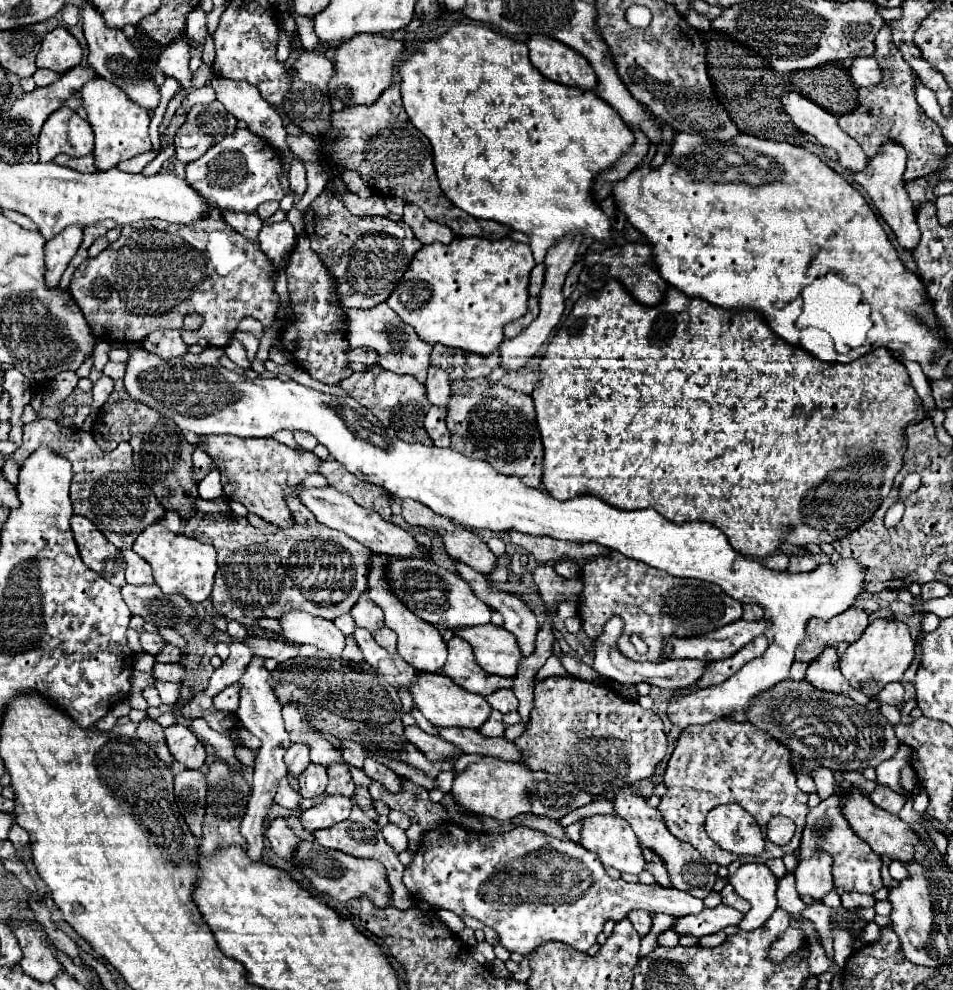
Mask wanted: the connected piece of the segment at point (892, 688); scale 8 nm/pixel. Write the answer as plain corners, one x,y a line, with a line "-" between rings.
891,683
891,685
887,685
885,691
875,697
875,701
877,701
879,707
885,705
885,703
887,703
887,705
897,705
897,703
901,703
901,701
903,701
903,685
901,685
901,683

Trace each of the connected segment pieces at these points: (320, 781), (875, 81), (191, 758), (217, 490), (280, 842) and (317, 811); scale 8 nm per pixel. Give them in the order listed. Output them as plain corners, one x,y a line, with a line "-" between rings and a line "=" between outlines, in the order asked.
309,765
307,773
303,773
301,777
301,795
309,797
317,797
321,793
325,793
327,787
327,769
323,765
=
857,57
853,61
853,65
849,67
849,75
857,87
871,87
871,85
879,85
879,81
883,81
883,73
881,73
875,57
=
171,725
165,729
165,741
177,763
187,769
199,769
205,765
205,747
185,725
=
215,461
211,463
211,471
203,477
203,481
199,481
199,495
201,495
203,499
217,499
217,497
223,497
221,481
219,481
219,469
217,469
=
273,819
271,823
269,823
269,827
265,829
265,837
269,839
269,843
271,843
271,849
279,855
279,857
283,857
283,859
289,859
291,855
293,855
293,849
295,849
295,845
299,843
299,837
287,827
287,823
285,823
285,819
=
329,795
323,803
303,811
303,815
299,817
305,831
315,833
319,829
327,829
331,825
337,825
341,821
345,821
349,817
353,801
341,795

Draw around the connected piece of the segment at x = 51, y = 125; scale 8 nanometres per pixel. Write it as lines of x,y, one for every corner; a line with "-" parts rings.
61,107
43,125
39,133
39,159
53,161
55,155
65,153
83,157
93,153
93,129
75,111

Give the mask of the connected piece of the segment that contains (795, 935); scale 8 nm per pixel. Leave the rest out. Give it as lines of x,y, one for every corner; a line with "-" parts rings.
789,927
789,929
773,943
769,957
771,957
773,963
781,963
785,955
789,955
789,953
801,949
803,945
805,945
805,935
803,935
799,929

